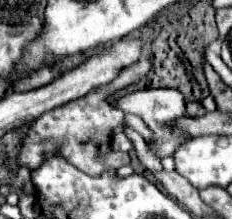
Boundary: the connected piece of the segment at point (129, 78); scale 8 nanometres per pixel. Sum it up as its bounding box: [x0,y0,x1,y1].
[17,54,153,176]

